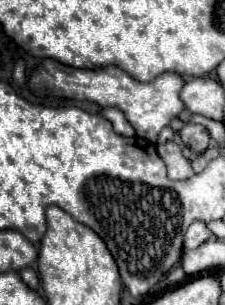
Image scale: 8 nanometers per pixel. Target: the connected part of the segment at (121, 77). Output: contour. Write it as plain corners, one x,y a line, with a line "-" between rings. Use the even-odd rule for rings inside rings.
46,59
40,63
36,75
60,97
92,101
102,107
120,109
126,115
128,123
138,131
138,137
152,143
156,143
160,129
184,111
184,103
180,101
180,89
184,87
184,79
178,73
162,73
154,81
142,83
114,65
108,65
106,69
72,69
74,67
66,67
62,63
56,63
54,59

